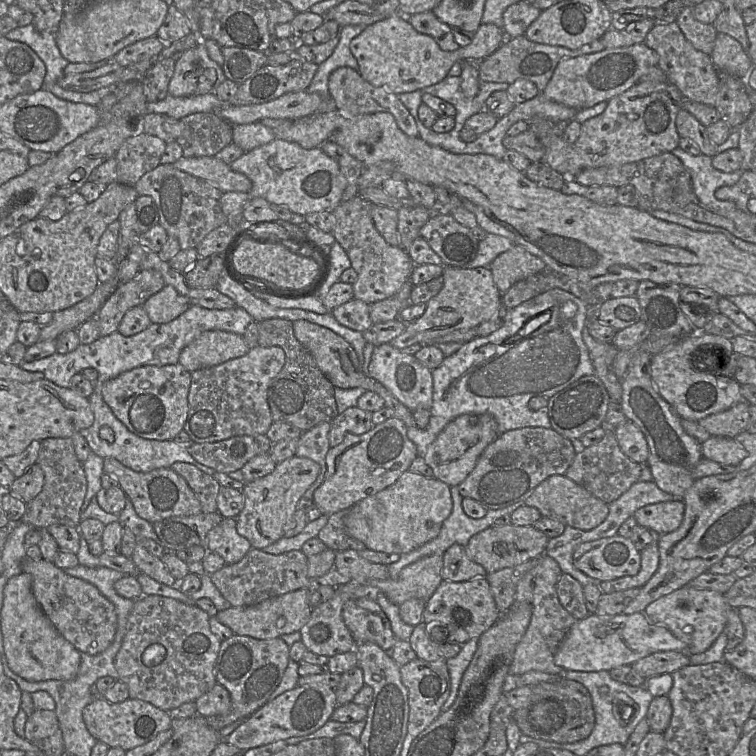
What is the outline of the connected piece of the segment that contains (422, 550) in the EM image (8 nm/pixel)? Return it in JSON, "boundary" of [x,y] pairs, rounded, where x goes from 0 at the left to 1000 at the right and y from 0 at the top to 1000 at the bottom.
{"boundary":[[[598,643],[595,648],[599,665],[598,677],[586,689],[578,710],[541,731],[530,733],[524,743],[511,747],[515,765],[525,765],[536,749],[560,737],[574,733],[586,734],[599,720],[608,720],[615,724],[624,709],[649,697],[659,685],[675,683],[685,671],[693,668],[693,664],[684,664],[669,672],[646,675],[639,685],[627,687],[614,677],[612,657],[607,652],[606,644]]]}

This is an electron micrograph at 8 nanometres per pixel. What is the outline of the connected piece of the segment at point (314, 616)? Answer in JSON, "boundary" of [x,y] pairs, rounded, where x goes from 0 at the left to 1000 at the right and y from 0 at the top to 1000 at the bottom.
{"boundary":[[[464,769],[459,772],[444,775],[440,788],[413,804],[410,817],[406,824],[396,833],[398,848],[405,858],[413,864],[438,869],[450,864],[467,861],[470,848],[467,847],[463,835],[458,829],[452,817],[452,804],[456,796],[479,790],[492,790],[495,783],[487,776]]]}

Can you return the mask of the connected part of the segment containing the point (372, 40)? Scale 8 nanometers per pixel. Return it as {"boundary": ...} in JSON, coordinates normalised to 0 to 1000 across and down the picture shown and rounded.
{"boundary":[[[524,17],[481,36],[480,41],[464,53],[463,67],[474,82],[474,95],[484,107],[528,126],[557,119],[585,107],[603,82],[639,79],[664,58],[665,45],[664,37],[653,32],[636,30],[620,60],[607,62],[602,67],[587,67],[570,48],[550,41],[537,21]]]}

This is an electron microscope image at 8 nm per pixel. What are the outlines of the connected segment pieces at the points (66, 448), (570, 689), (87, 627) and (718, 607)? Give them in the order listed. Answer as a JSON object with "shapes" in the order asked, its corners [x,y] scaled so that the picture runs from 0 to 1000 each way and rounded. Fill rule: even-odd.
{"shapes":[[[[95,579],[56,582],[48,612],[58,624],[58,642],[54,651],[34,667],[28,689],[48,700],[62,700],[71,693],[102,697],[107,690],[107,671],[115,649],[115,634],[110,614],[101,603]]],[[[738,896],[735,899],[716,902],[702,909],[702,919],[694,933],[680,940],[677,952],[690,971],[737,983],[759,983],[775,978],[787,960],[787,942],[779,914],[767,902]]],[[[33,738],[30,757],[42,763],[42,783],[75,835],[106,864],[127,866],[149,849],[155,832],[152,802],[120,771],[90,761],[71,743]]],[[[909,774],[858,799],[852,812],[862,824],[880,828],[897,845],[906,849],[907,864],[915,866],[933,862],[959,835],[964,803],[958,786]]]]}

